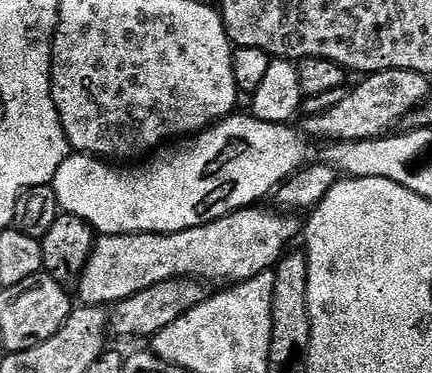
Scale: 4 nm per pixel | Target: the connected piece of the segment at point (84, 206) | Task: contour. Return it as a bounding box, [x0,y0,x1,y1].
[53,114,308,236]

